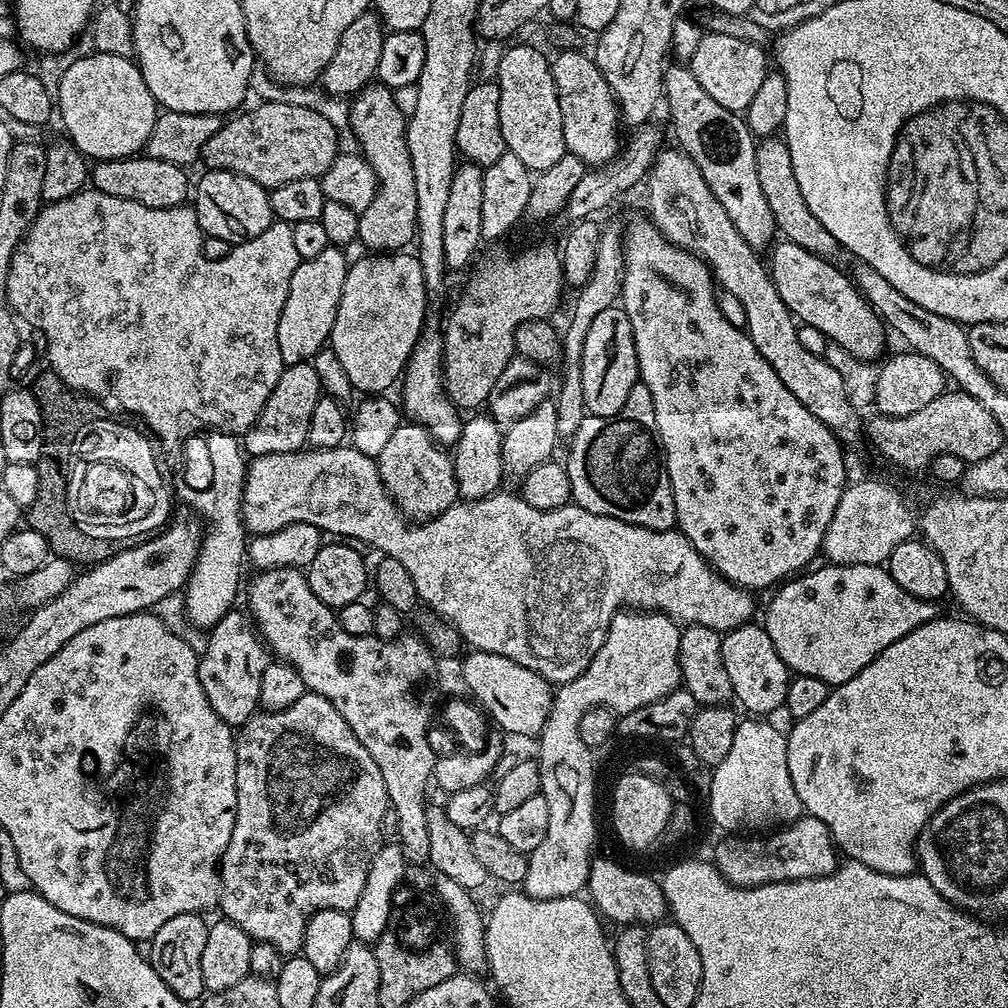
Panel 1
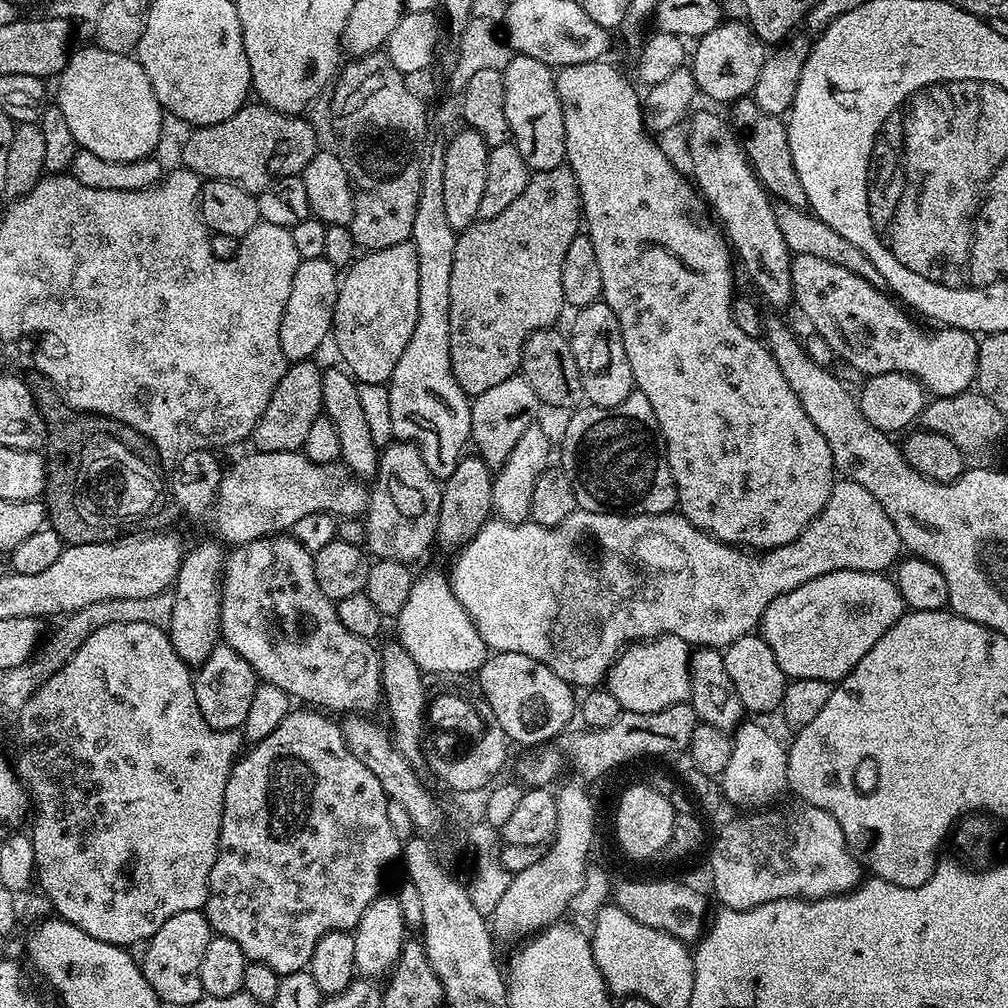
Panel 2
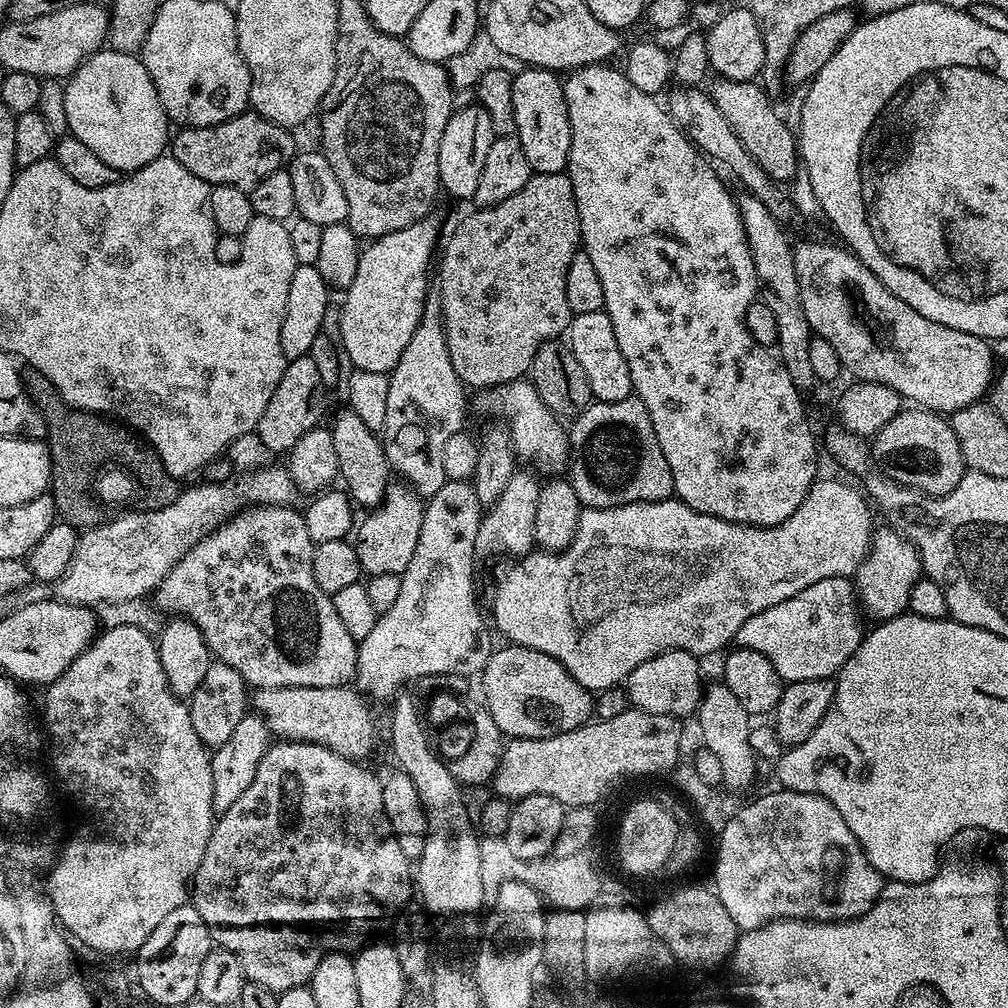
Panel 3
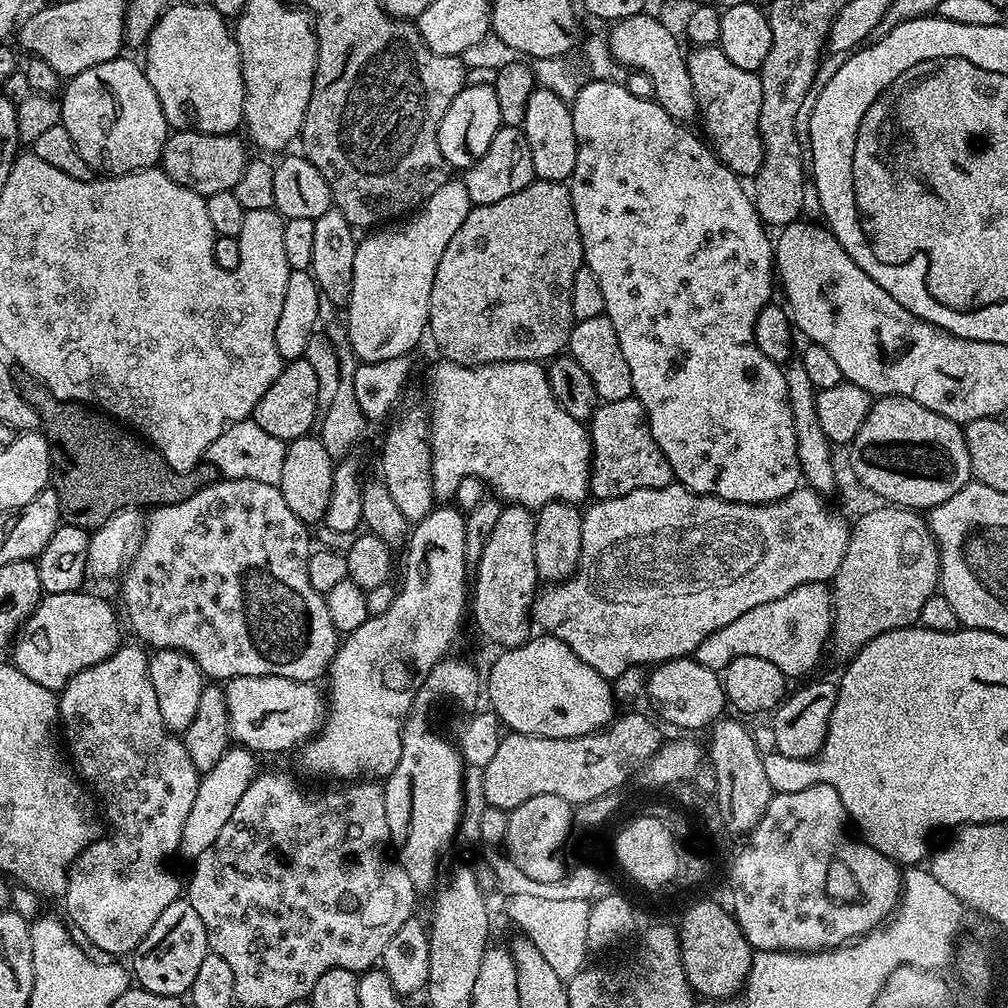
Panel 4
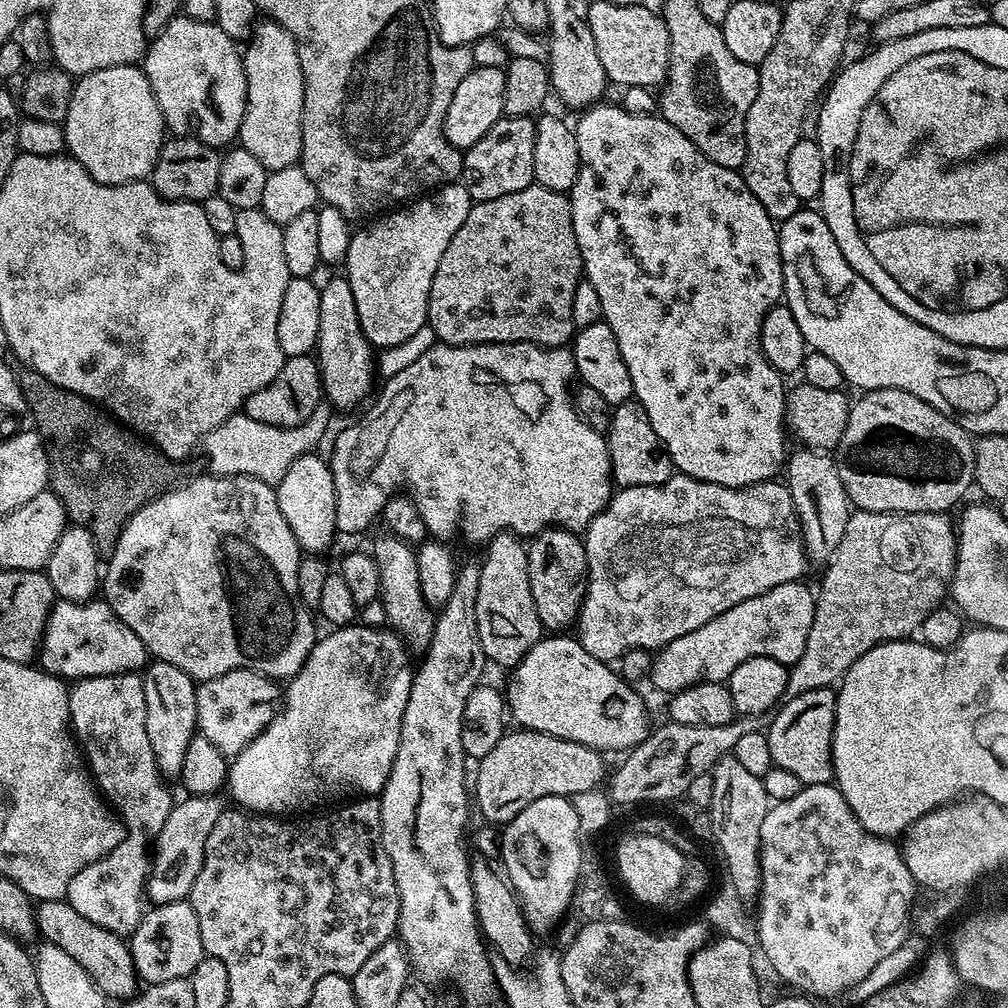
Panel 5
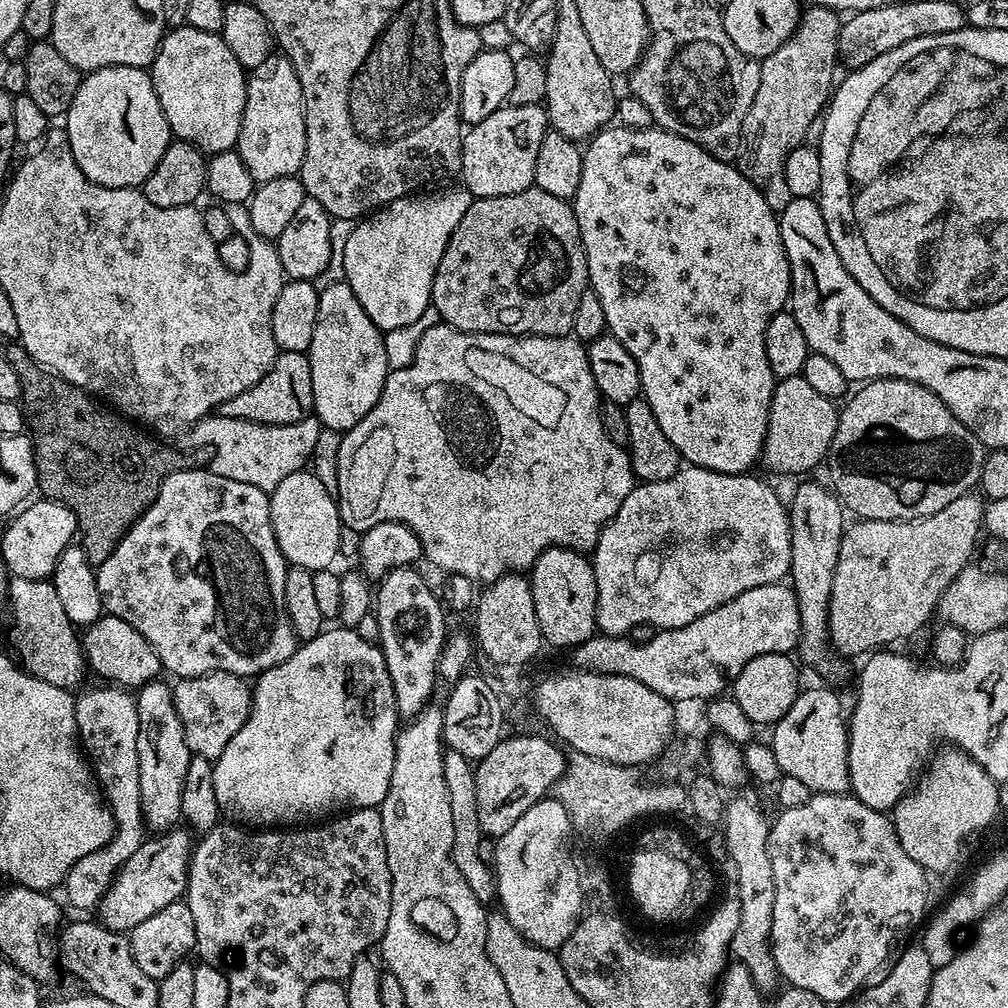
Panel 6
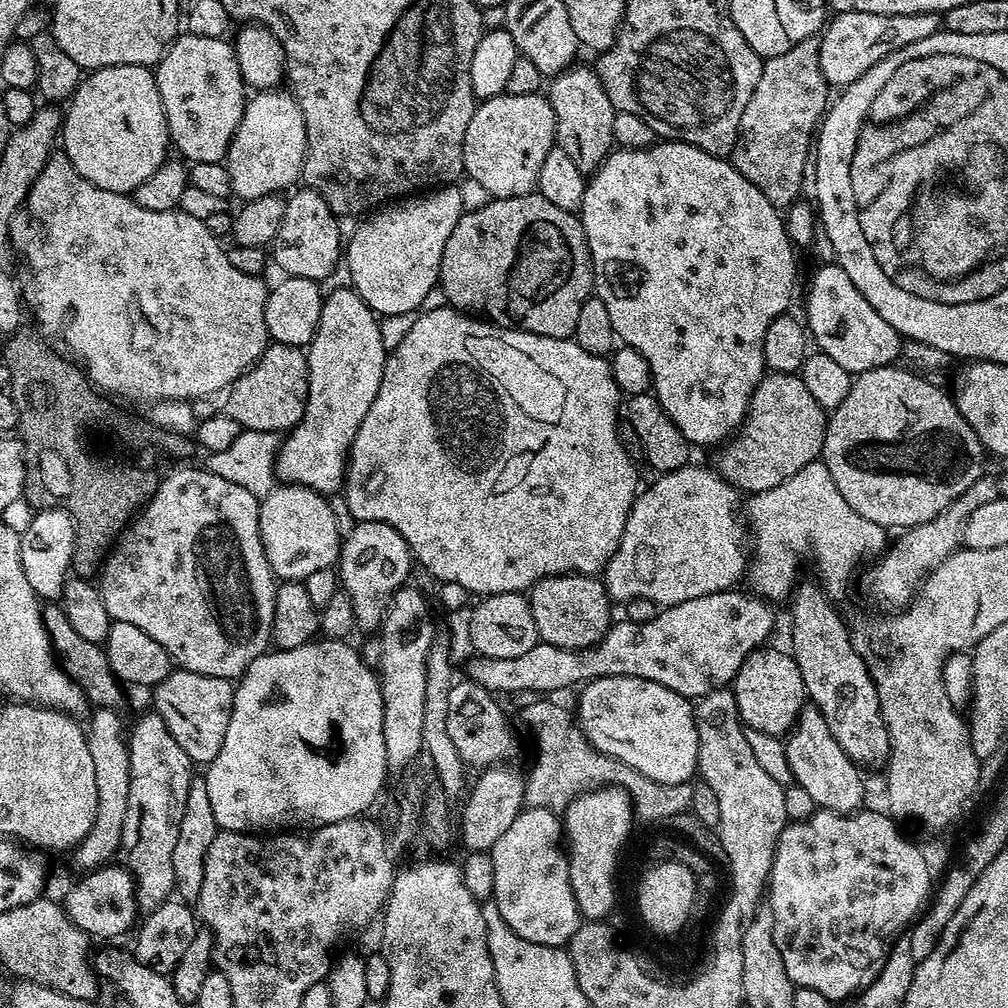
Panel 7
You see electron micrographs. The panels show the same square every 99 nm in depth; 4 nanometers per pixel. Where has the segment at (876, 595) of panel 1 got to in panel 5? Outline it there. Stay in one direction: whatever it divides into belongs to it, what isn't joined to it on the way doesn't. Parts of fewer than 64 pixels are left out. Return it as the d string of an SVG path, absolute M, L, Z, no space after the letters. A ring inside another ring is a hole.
M795 580L786 582L782 586L774 586L774 590L766 590L766 594L758 594L754 598L746 598L746 602L738 602L738 606L730 606L730 610L726 610L726 614L718 614L718 618L710 618L710 622L706 622L706 626L698 626L698 630L690 630L690 634L682 634L682 638L674 638L674 642L670 642L664 648L659 649L655 653L652 662L650 681L652 680L653 686L658 691L671 694L673 692L681 692L683 688L689 688L695 684L724 684L730 678L730 674L734 674L734 670L738 670L738 666L742 666L742 662L746 662L746 658L765 656L766 658L774 658L786 666L794 665L798 662L798 658L802 658L802 650L806 650L806 638L810 638L815 609L816 598L813 589L810 590L804 585L804 582Z

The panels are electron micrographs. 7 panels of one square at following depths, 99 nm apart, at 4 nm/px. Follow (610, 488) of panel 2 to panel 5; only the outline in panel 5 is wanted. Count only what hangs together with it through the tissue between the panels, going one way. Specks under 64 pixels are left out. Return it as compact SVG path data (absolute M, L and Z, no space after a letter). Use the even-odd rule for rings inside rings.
M633 398L615 405L611 411L612 421L606 439L613 481L620 488L633 488L658 486L669 480L674 475L672 459L663 442L658 438L658 434L654 434L654 426L650 426L650 418L646 418L646 410L642 410L640 403Z

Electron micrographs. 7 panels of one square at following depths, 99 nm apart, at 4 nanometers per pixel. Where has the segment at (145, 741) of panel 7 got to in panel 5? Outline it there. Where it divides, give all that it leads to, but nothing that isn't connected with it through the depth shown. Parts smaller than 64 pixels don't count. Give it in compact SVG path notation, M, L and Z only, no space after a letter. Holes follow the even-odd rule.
M153 659L143 669L142 679L146 694L146 734L150 737L150 750L154 750L156 765L168 778L179 777L186 746L190 746L196 727L196 685L186 670L170 666L170 662Z

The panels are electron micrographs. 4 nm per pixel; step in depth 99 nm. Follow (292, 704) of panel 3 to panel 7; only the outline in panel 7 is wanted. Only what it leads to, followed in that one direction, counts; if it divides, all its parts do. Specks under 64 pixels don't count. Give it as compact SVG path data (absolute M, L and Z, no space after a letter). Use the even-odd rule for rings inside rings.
M173 670L161 684L151 689L151 707L166 722L166 730L174 734L174 742L186 750L193 765L206 766L222 750L226 738L226 726L230 726L230 714L234 702L233 681L210 674L194 674Z

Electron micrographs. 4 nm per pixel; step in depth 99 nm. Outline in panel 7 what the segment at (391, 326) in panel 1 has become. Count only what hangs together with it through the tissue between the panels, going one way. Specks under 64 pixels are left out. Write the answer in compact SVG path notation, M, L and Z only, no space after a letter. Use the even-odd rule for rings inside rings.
M440 186L423 194L409 194L397 198L365 215L359 221L360 225L352 232L352 237L346 240L346 264L348 260L348 276L351 287L372 307L377 317L393 316L416 312L422 298L437 287L440 278L440 263L442 250L446 250L446 238L458 226L458 218L466 211L464 196L456 186Z

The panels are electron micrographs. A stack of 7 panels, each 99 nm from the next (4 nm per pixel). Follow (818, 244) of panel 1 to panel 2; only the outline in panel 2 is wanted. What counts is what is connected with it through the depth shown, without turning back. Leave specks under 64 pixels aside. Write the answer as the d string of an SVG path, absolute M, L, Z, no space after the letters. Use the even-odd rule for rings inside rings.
M751 98L735 101L735 108L735 127L740 130L745 128L748 131L748 137L745 135L742 140L744 151L747 152L752 169L756 172L756 177L760 179L768 195L773 201L781 204L807 209L806 190L798 178L798 170L794 170L794 154L790 154L787 123L779 116L767 116Z

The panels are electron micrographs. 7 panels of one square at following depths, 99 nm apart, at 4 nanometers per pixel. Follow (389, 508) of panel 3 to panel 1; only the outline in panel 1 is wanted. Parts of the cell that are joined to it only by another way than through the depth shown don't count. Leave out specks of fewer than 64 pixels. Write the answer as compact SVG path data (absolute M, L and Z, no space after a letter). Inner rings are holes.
M402 422L386 442L382 454L375 458L390 498L412 522L423 522L442 514L461 499L455 468L449 449L438 441L421 424Z

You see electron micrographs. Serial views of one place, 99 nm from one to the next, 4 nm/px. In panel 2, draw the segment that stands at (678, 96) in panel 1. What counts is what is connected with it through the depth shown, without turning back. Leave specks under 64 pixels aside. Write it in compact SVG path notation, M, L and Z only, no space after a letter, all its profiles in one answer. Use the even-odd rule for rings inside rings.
M696 110L691 113L686 124L688 156L692 159L690 176L703 203L716 211L715 219L730 241L731 251L739 267L741 264L748 271L749 280L760 291L772 310L780 310L776 308L791 305L794 300L794 257L786 246L786 241L782 239L782 230L778 230L778 218L774 218L774 201L756 177L737 129L729 121L728 124L716 112Z

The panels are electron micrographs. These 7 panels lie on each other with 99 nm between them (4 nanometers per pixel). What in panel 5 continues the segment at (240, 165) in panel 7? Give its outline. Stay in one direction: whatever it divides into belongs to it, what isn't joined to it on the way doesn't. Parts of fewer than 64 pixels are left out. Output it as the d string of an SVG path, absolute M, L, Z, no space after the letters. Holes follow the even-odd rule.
M268 18L252 29L246 47L242 55L248 97L238 137L239 147L250 150L250 154L254 154L269 172L293 167L302 150L304 105L304 75L302 62L298 62L296 39L275 20Z

